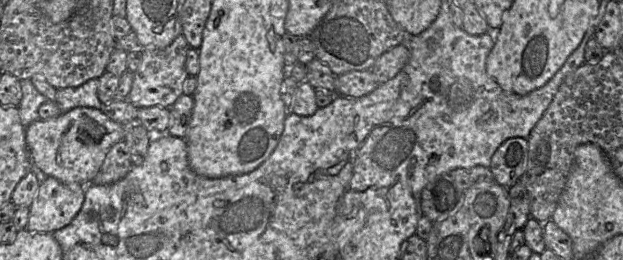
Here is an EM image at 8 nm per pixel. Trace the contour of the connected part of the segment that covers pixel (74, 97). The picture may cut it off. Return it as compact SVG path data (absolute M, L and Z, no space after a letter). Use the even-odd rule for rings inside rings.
M99 78L88 80L78 87L57 90L56 102L61 113L77 107L89 107L102 110L104 105L98 98Z

